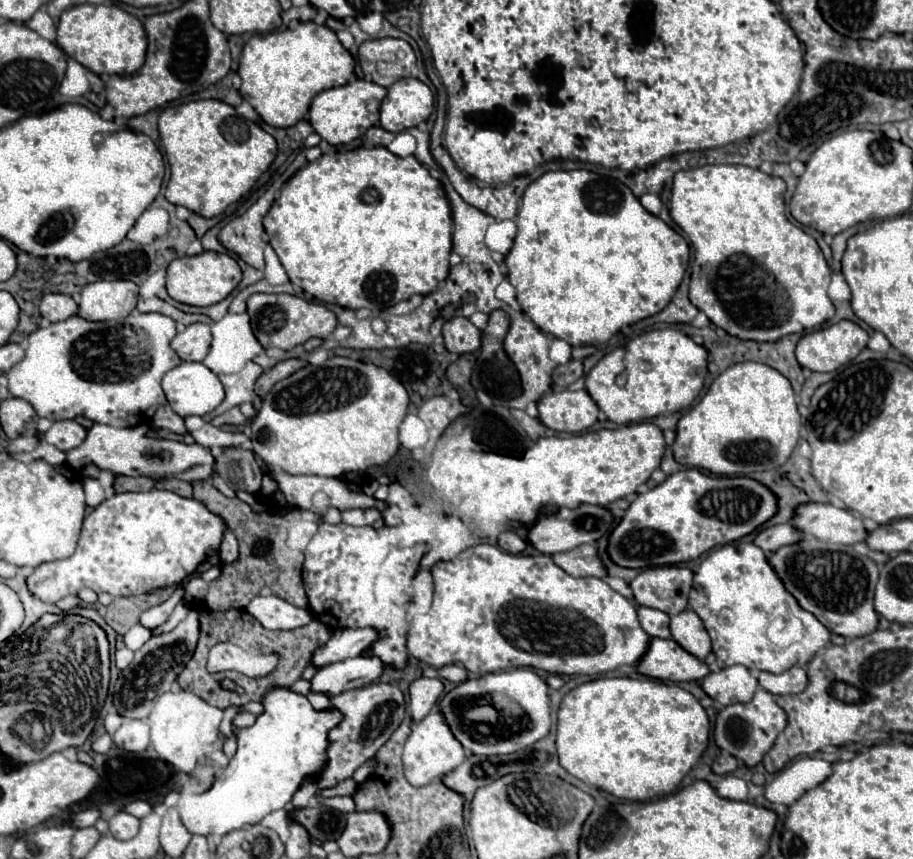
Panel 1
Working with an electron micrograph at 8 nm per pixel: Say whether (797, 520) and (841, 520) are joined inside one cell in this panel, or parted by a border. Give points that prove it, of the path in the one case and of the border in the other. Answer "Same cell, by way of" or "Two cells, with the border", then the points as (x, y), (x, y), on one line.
Same cell, by way of (816, 526), (839, 518)

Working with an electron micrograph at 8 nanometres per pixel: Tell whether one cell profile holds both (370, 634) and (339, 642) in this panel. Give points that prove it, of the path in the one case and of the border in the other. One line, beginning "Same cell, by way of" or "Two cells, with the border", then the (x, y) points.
Same cell, by way of (351, 639)

